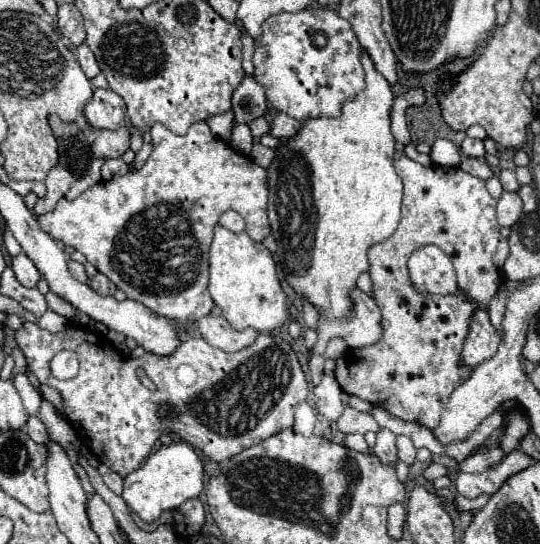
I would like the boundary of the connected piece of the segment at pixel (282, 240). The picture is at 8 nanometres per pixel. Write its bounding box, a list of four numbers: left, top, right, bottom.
[267,51,403,321]

